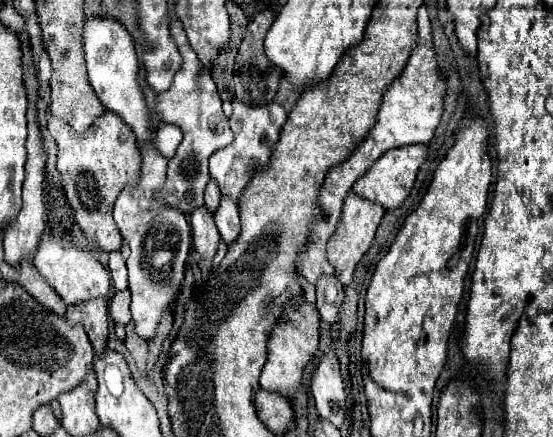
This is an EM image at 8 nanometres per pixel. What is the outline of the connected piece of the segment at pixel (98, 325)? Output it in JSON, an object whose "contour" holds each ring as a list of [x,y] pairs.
{"contour":[[[87,300],[87,304],[75,304],[75,308],[67,308],[65,316],[71,318],[73,324],[81,324],[95,348],[95,352],[105,350],[107,342],[107,322],[109,322],[109,302],[107,300]]]}

